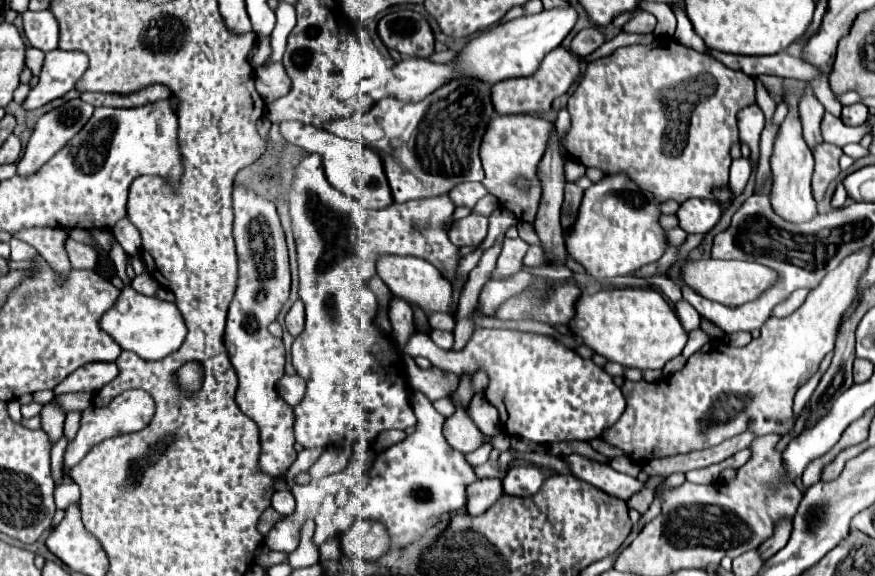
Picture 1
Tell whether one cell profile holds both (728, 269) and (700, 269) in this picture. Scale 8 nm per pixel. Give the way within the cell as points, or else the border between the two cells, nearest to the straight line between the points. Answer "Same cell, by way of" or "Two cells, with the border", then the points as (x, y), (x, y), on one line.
Same cell, by way of (724, 273)

